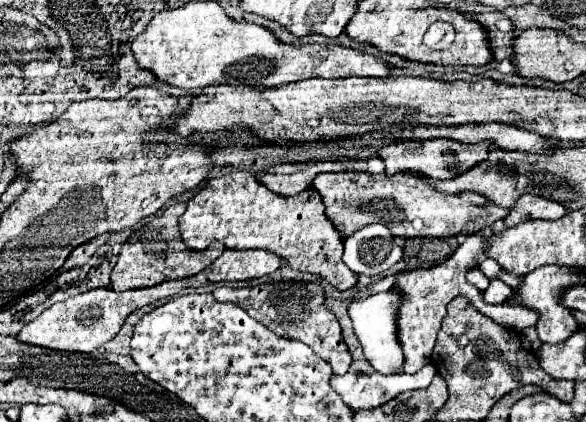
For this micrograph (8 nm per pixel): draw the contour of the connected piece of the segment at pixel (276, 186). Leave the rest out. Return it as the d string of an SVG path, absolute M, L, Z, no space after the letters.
M297 171L293 175L271 175L271 173L257 173L257 181L267 185L273 193L279 195L297 195L311 187L313 179L305 171Z

